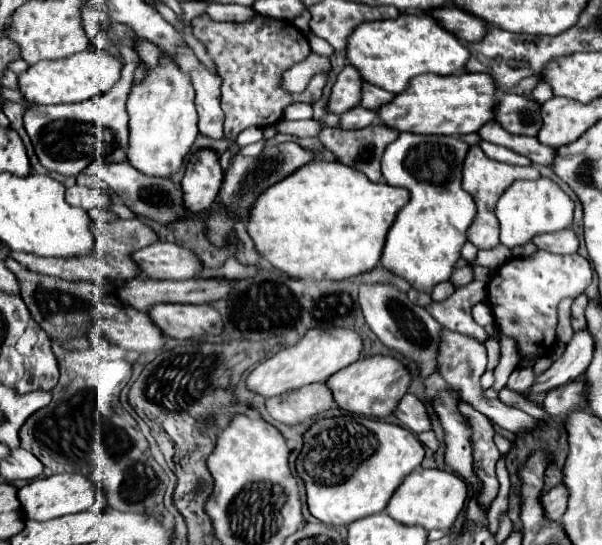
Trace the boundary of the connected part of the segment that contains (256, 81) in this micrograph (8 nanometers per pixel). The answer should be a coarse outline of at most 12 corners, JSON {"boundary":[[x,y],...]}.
{"boundary":[[191,20],[223,76],[225,136],[277,124],[303,94],[281,74],[303,62],[307,38],[285,20]]}

